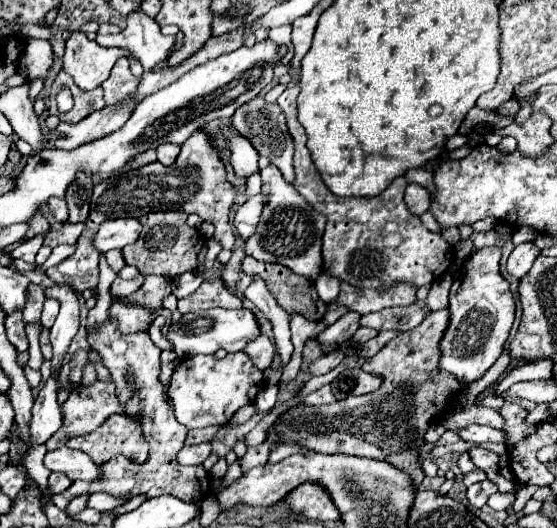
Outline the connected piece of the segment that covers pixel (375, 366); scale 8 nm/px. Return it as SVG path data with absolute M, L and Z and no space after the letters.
M447 308L431 312L417 328L393 338L381 352L367 358L363 368L383 378L377 392L345 398L329 406L295 406L279 416L277 434L283 438L283 442L297 442L315 452L349 454L389 462L397 470L407 472L413 486L419 488L425 478L417 458L417 450L423 444L423 434L433 418L437 420L449 410L445 396L449 392L461 392L461 384L437 368L439 340L447 328L447 322Z

